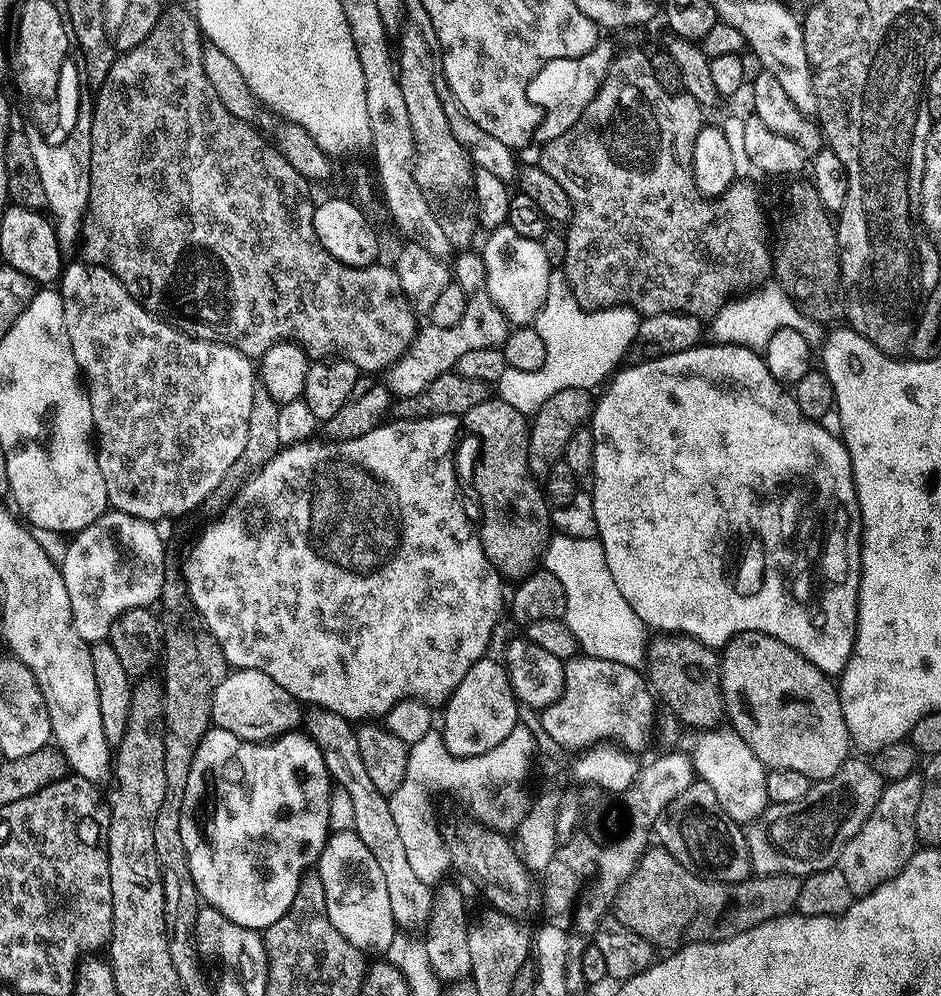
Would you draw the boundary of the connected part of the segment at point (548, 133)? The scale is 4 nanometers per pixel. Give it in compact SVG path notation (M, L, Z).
M600 40L586 54L578 58L552 59L532 76L526 96L529 102L541 108L540 124L533 136L537 145L543 146L561 137L582 116L600 89L600 81L604 80L613 59L611 44Z

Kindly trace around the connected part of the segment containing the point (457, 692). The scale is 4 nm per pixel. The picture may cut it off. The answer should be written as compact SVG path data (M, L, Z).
M491 658L474 662L474 666L466 670L466 678L458 682L458 686L443 705L443 751L452 756L467 758L494 750L494 746L498 746L498 742L502 742L502 738L506 738L506 734L510 734L510 730L514 730L518 723L516 708L518 709L518 701L512 693L508 671L504 669L503 663L499 659Z

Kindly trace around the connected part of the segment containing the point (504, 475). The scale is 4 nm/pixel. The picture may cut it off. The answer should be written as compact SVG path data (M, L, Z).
M489 398L478 402L462 417L462 424L480 439L480 457L476 460L476 469L472 472L472 484L476 487L476 496L484 507L484 525L479 525L480 541L486 558L501 577L513 576L519 582L531 572L537 571L550 537L550 504L541 485L528 470L528 430L529 417L524 416L510 402L499 398Z

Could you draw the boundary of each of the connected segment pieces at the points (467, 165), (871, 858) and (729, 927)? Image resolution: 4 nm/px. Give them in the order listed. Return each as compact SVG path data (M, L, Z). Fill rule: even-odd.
M408 26L399 33L398 39L400 89L410 118L410 130L414 130L416 158L412 161L412 173L418 182L418 190L426 194L426 202L430 202L430 210L434 210L434 218L438 218L438 226L442 226L446 238L450 238L457 249L464 250L478 233L472 186L474 165L458 138L454 138L450 122L446 122L446 110L436 89L438 60L432 57L433 45L429 37L420 28Z
M916 770L906 778L885 783L884 793L878 798L870 818L866 818L862 830L846 842L838 866L850 885L853 897L859 898L873 892L887 880L894 879L908 865L908 859L918 848L916 815L923 789L924 777Z
M652 846L636 861L636 868L624 881L614 901L614 915L634 934L642 934L646 942L657 949L675 950L686 944L707 944L710 940L729 940L746 930L754 930L754 926L762 926L762 922L770 922L779 916L787 916L798 902L798 890L801 877L798 876L758 876L753 875L737 884L719 884L698 876L659 846Z

